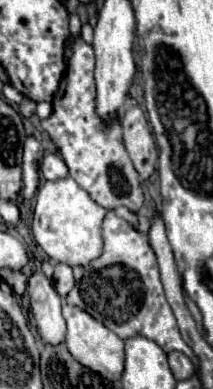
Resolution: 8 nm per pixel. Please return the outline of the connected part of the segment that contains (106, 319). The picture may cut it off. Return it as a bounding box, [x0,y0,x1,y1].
[66,209,196,365]

